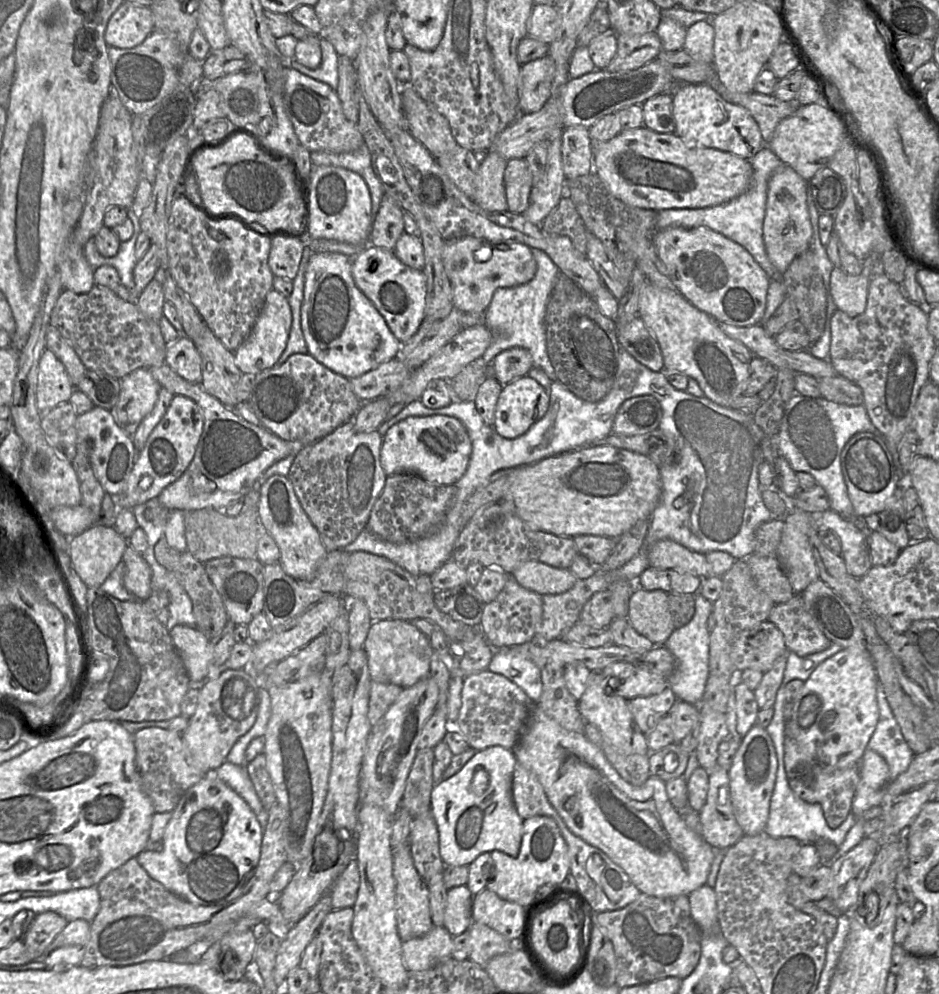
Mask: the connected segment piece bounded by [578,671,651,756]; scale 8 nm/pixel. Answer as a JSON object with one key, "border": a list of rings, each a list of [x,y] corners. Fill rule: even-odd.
{"border":[[[600,671],[591,672],[585,692],[578,700],[578,710],[587,723],[595,725],[605,738],[623,754],[647,755],[648,750],[646,735],[641,732],[634,721],[629,707],[629,701],[617,694],[606,692],[607,678]]]}

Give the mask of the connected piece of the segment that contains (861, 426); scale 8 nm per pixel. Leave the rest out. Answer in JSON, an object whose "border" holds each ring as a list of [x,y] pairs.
{"border":[[[794,394],[786,404],[777,433],[779,457],[776,474],[779,474],[782,494],[788,497],[797,494],[800,484],[796,473],[806,472],[826,491],[831,510],[845,518],[863,519],[854,513],[841,470],[841,453],[845,444],[853,435],[862,431],[879,433],[863,404],[844,405],[823,397],[812,398]]]}

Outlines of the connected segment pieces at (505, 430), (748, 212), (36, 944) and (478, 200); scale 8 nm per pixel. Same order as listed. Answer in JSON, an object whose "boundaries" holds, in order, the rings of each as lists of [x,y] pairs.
{"boundaries":[[[[528,375],[505,384],[495,408],[495,421],[492,428],[501,437],[514,439],[525,434],[531,426],[541,420],[549,408],[548,391]]],[[[763,146],[752,158],[750,158],[750,162],[753,174],[749,187],[744,193],[726,203],[715,206],[660,210],[657,214],[655,230],[667,227],[696,228],[705,226],[742,245],[754,257],[771,279],[767,292],[766,309],[760,321],[760,324],[764,326],[786,297],[785,285],[781,280],[780,273],[767,255],[763,237],[763,222],[766,210],[768,181],[773,172],[784,163],[767,146]]],[[[52,911],[36,914],[23,940],[32,961],[44,953],[67,923],[64,917]]],[[[493,150],[481,156],[476,190],[472,200],[484,211],[505,212],[508,210],[504,173],[507,161]]]]}

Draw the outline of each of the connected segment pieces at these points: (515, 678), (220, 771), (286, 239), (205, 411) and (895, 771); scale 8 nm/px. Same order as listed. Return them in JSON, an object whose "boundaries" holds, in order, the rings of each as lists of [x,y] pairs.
{"boundaries":[[[[536,641],[495,649],[487,668],[519,686],[534,704],[540,699],[543,687],[540,669],[532,661],[529,652],[529,646]]],[[[225,761],[216,770],[216,775],[247,802],[264,831],[268,824],[269,813],[263,807],[256,793],[253,782],[246,772],[246,766],[243,767]]],[[[284,232],[271,239],[268,264],[274,276],[293,280],[305,251],[305,235]]],[[[166,363],[148,368],[161,387],[173,395],[183,395],[192,399],[201,409],[204,423],[194,457],[183,474],[172,484],[168,485],[157,497],[159,502],[171,509],[185,512],[203,508],[224,509],[231,502],[242,500],[243,497],[257,484],[263,473],[277,461],[296,455],[305,446],[298,441],[284,440],[261,425],[252,424],[243,419],[232,408],[222,404],[217,398],[204,390],[200,383],[191,383],[180,377]]],[[[881,685],[877,691],[879,720],[868,748],[877,752],[889,766],[888,784],[905,772],[915,753],[905,740]]]]}

